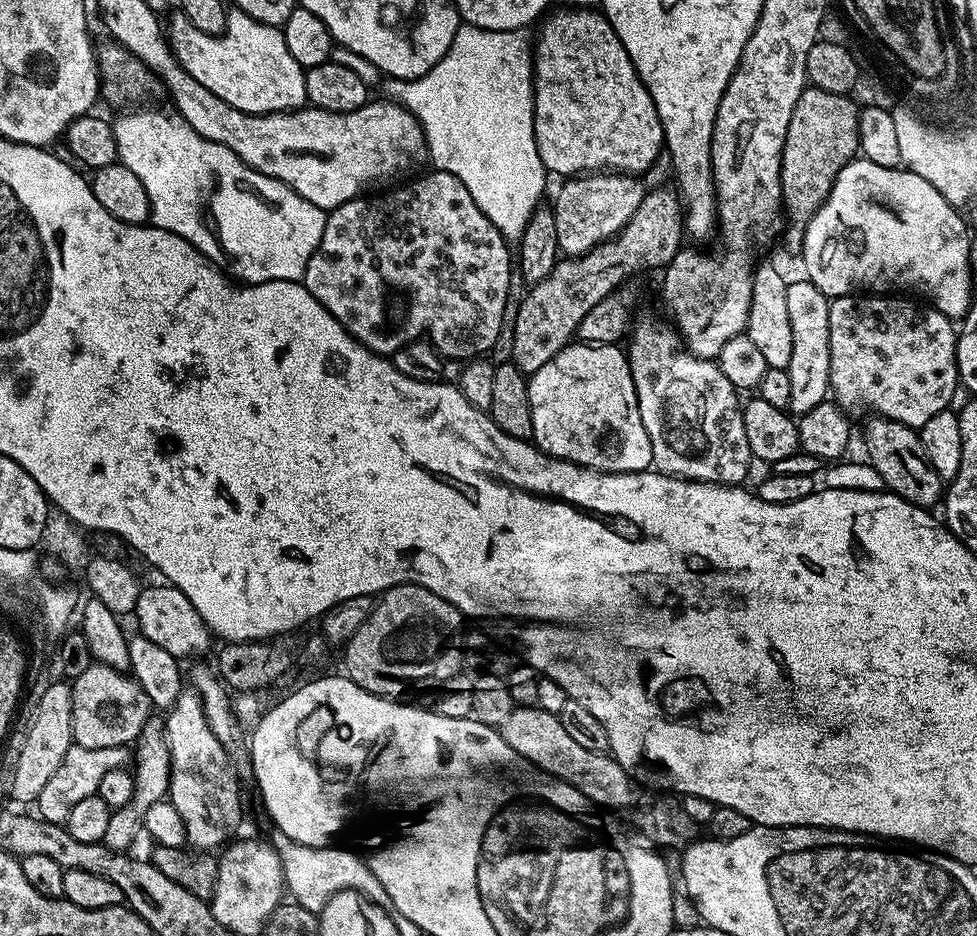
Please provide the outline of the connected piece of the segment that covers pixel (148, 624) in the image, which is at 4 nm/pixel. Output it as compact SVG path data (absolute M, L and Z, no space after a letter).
M159 583L152 584L149 588L148 585L141 587L138 594L134 619L139 633L177 658L196 656L199 652L206 651L212 640L214 641L214 636L208 631L206 622L200 617L198 610L194 610L190 598L186 598L186 594L182 594L182 590L178 590L173 584Z

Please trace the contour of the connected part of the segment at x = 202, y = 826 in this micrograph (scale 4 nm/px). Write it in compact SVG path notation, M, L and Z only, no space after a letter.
M196 691L180 693L172 708L167 709L166 716L168 721L162 724L162 731L168 742L168 757L172 759L168 781L170 802L182 818L184 835L193 849L219 849L237 835L236 827L240 824L240 784L228 757L231 756L229 749L224 747L214 730L210 730L210 722L206 722L204 707Z

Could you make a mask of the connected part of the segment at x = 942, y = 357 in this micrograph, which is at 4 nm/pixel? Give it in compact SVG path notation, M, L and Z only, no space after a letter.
M857 294L835 297L830 303L830 392L835 403L849 413L868 412L867 414L885 416L894 422L902 422L911 428L920 429L926 422L930 422L930 418L934 418L934 414L948 408L954 390L960 384L960 371L956 365L957 335L958 332L953 321L940 313L937 308L924 302L917 302L912 298L905 298L900 294Z

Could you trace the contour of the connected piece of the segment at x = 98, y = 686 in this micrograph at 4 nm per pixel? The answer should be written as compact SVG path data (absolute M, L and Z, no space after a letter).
M94 662L73 679L71 685L74 714L72 739L78 746L86 746L86 750L128 748L135 745L144 735L144 729L149 727L148 715L153 714L154 707L146 691L131 675Z

